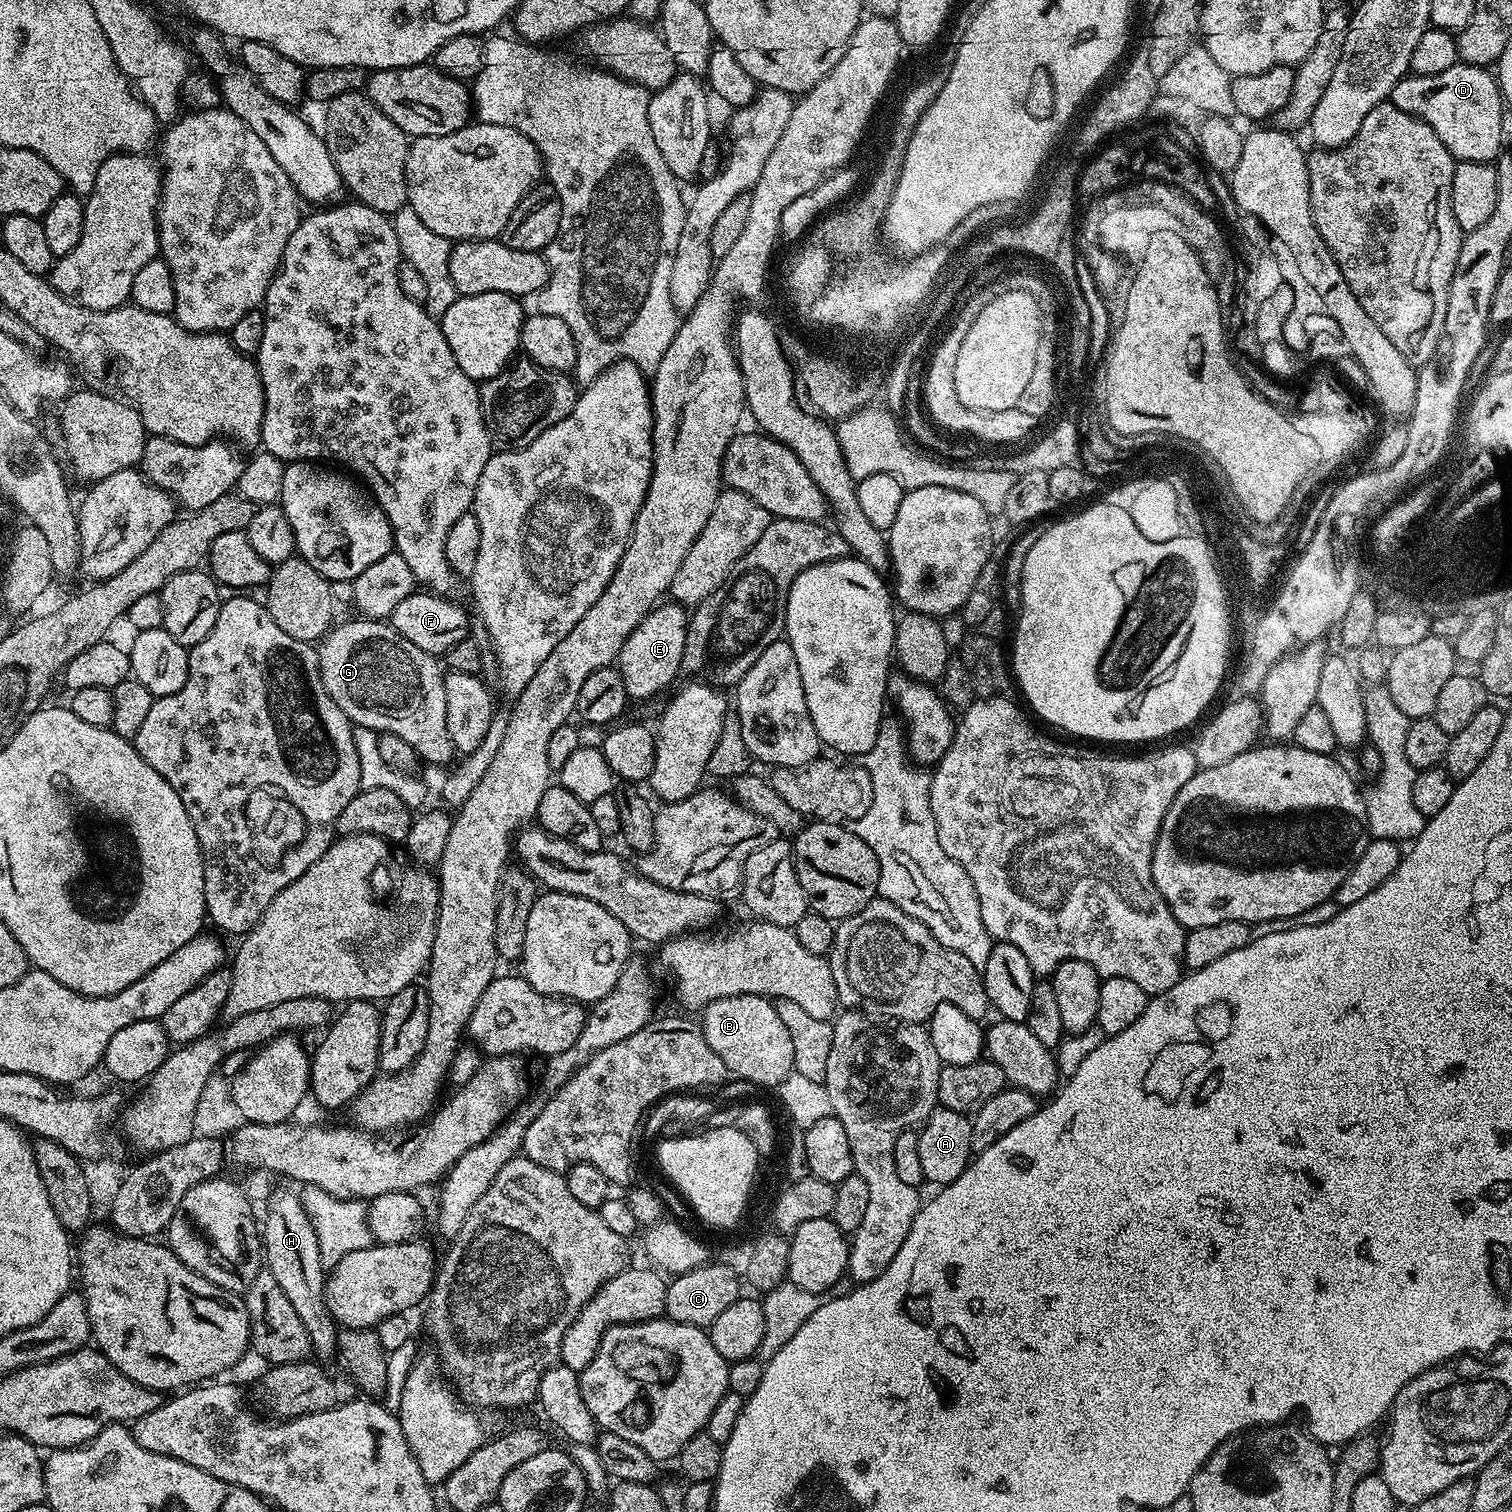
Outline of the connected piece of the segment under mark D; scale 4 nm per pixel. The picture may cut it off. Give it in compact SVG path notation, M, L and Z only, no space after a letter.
M1458 62L1442 74L1409 74L1396 83L1390 102L1406 114L1425 120L1430 130L1442 138L1442 146L1450 150L1453 160L1487 164L1501 155L1506 111L1497 77L1490 73L1488 68Z

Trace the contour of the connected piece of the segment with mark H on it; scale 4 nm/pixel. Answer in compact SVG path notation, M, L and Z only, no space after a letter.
M280 1188L268 1196L268 1213L262 1216L262 1256L266 1261L266 1271L274 1274L274 1282L282 1286L282 1294L290 1298L290 1306L302 1318L302 1326L306 1326L306 1334L312 1343L315 1359L320 1362L328 1362L336 1356L336 1333L338 1325L333 1320L330 1310L324 1302L324 1286L326 1283L326 1266L318 1254L318 1236L314 1234L314 1228L310 1226L310 1220L304 1213L304 1207L299 1195L288 1188Z

